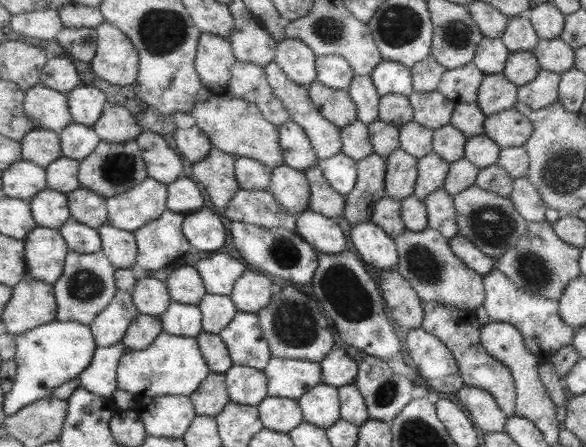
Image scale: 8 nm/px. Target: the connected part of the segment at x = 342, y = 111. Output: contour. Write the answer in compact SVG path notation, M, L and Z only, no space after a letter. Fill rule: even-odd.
M319 80L309 85L310 98L325 118L340 128L358 121L358 107L348 90L327 87Z

